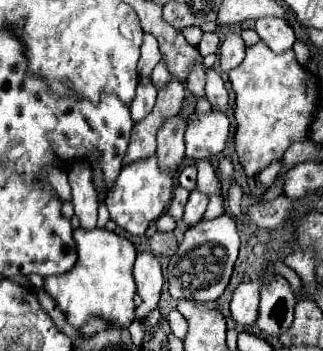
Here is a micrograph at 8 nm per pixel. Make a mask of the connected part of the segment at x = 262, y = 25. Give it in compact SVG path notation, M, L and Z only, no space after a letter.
M261 18L261 20L257 20L255 32L277 54L283 54L285 50L291 50L293 42L297 42L289 24L281 18Z

